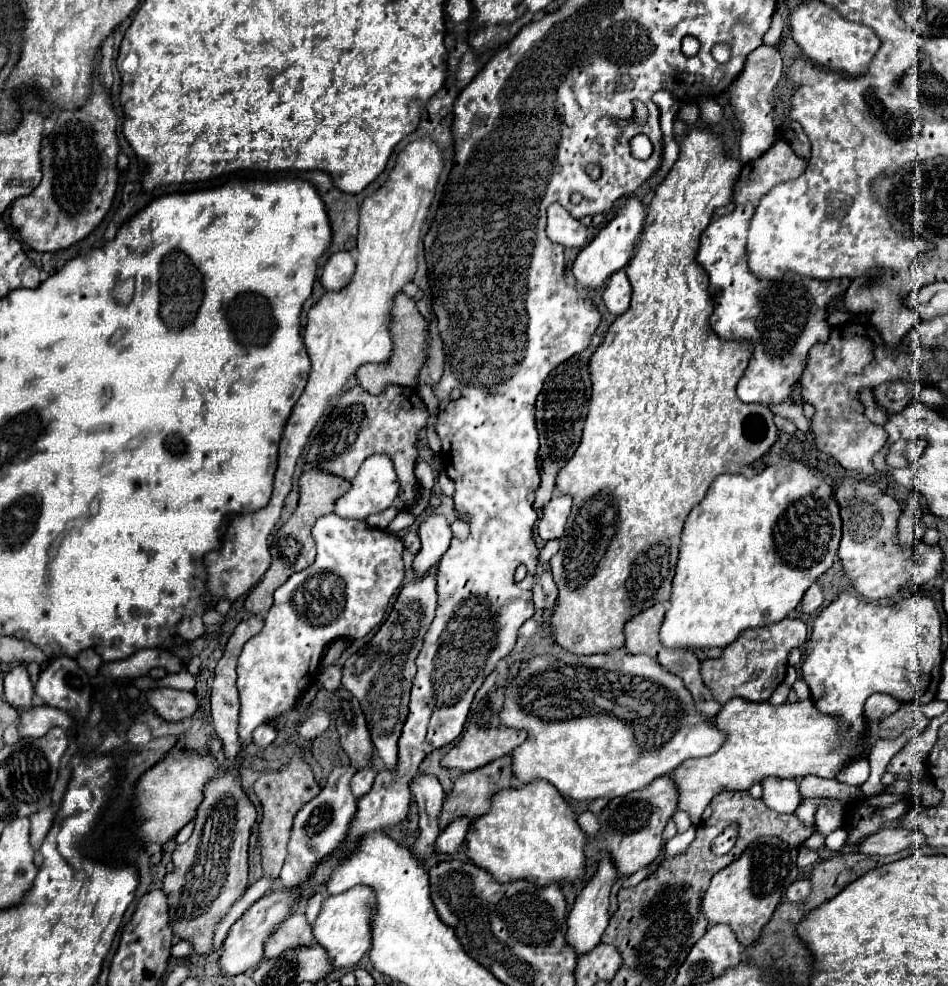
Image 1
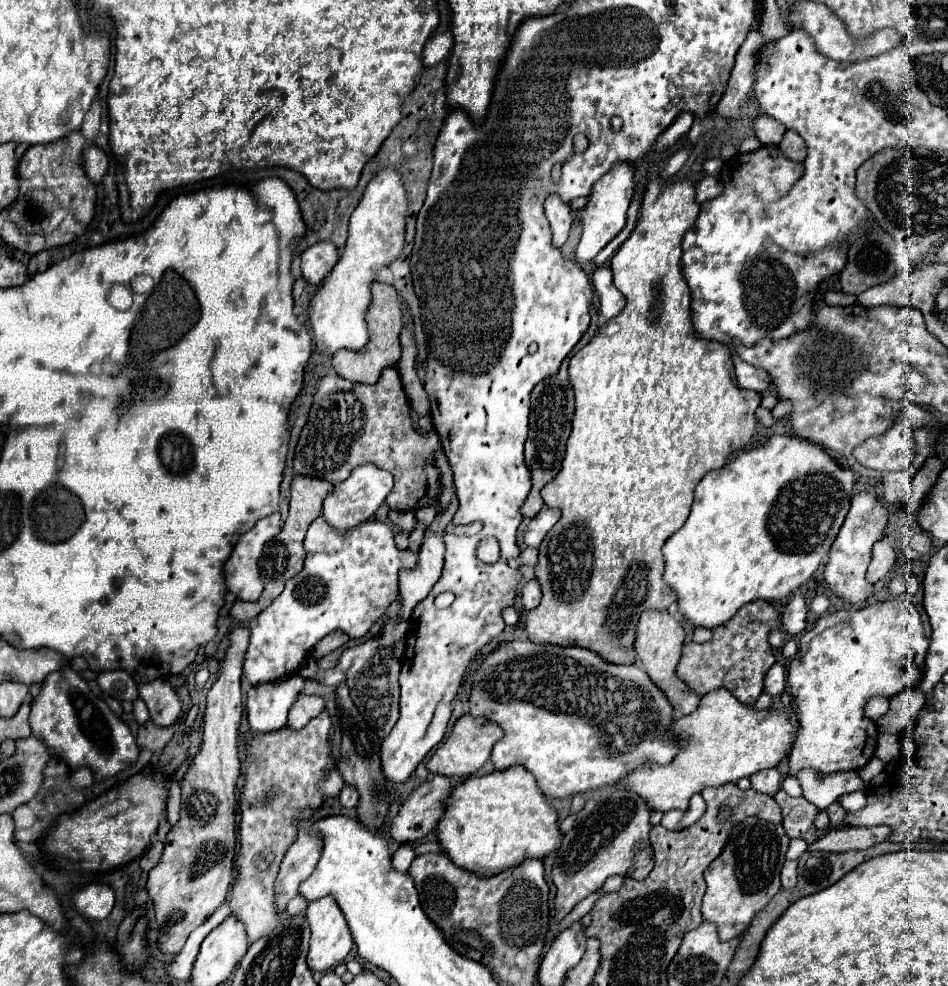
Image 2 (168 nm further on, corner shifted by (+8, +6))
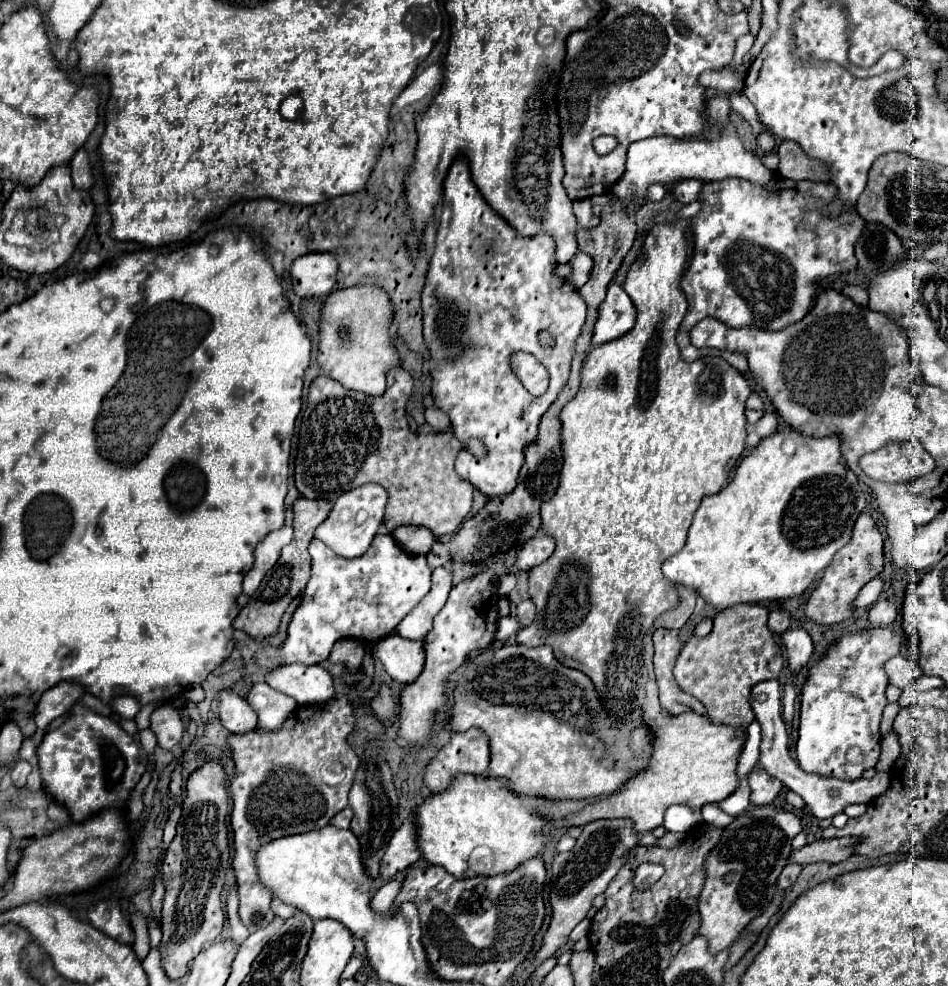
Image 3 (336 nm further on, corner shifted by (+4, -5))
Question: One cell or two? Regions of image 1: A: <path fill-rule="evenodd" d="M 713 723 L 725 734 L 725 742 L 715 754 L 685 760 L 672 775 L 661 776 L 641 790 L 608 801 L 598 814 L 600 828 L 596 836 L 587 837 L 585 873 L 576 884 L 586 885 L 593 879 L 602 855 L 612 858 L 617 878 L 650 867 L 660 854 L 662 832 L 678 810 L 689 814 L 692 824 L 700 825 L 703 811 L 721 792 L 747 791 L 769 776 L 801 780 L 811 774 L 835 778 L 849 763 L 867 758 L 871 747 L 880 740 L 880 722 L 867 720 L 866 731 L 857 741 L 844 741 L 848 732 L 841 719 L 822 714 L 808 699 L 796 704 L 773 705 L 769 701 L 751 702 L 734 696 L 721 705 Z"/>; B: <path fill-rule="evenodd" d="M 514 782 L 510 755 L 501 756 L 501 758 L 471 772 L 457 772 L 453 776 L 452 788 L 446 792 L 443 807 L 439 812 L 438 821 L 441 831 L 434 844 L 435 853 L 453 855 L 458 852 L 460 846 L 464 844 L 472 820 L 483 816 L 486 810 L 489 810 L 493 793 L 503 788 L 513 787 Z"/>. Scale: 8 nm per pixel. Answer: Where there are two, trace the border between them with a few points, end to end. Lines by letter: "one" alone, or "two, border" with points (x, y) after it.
A: two, border (672, 775), (671, 778), (676, 788), (676, 807), (678, 809)
B: two, border (471, 821), (467, 817), (457, 817), (441, 830)

